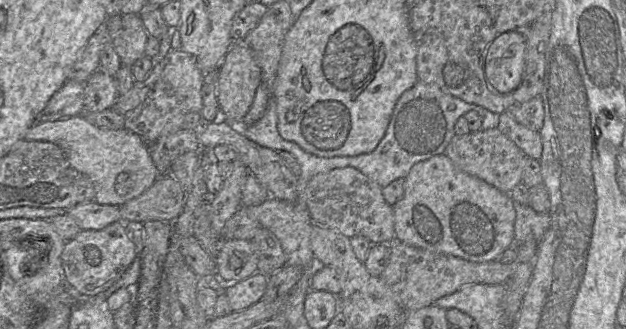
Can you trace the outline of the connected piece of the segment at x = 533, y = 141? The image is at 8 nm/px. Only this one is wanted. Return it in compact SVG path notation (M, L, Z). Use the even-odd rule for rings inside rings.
M508 112L499 115L497 128L513 141L526 156L540 160L542 140L538 131L531 130L518 123Z

